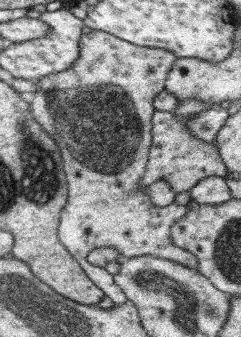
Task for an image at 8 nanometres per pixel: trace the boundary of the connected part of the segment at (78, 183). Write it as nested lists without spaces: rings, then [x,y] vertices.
[[[92,30],[83,34],[81,48],[79,59],[73,67],[39,79],[37,93],[29,99],[33,104],[33,115],[61,145],[65,156],[69,199],[67,209],[62,211],[63,223],[58,229],[59,237],[97,287],[102,288],[113,303],[121,305],[129,296],[106,267],[90,262],[88,255],[95,248],[116,247],[129,258],[153,255],[186,264],[191,268],[197,268],[199,263],[194,253],[187,251],[187,248],[179,248],[172,238],[173,226],[186,216],[189,207],[177,202],[167,207],[156,206],[149,195],[148,187],[140,190],[154,141],[154,101],[166,89],[167,78],[178,57],[172,51],[140,46],[108,31]]]

